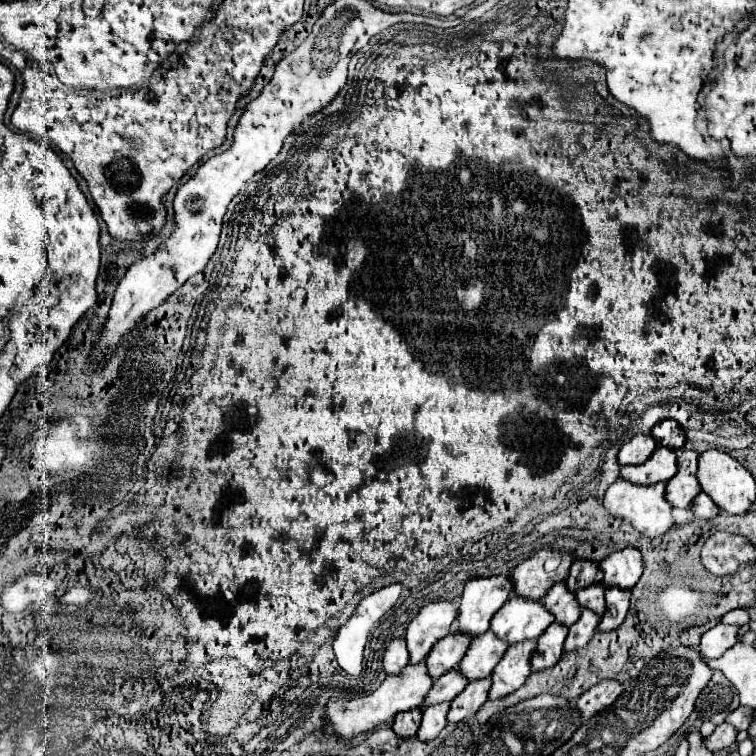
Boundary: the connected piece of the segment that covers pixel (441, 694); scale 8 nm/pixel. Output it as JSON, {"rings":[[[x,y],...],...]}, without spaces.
{"rings":[[[451,669],[449,673],[441,675],[435,683],[433,683],[433,689],[429,689],[429,697],[425,697],[423,705],[419,707],[421,711],[433,703],[449,703],[453,701],[463,689],[467,687],[467,681],[465,677],[461,677],[457,673],[457,669]]]}

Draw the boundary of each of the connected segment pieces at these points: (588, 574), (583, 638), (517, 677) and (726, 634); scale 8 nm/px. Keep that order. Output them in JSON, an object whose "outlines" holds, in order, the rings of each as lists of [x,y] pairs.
{"outlines":[[[[575,561],[569,569],[569,575],[565,579],[565,587],[569,591],[579,591],[583,587],[595,585],[601,581],[601,571],[597,567],[597,563],[591,561]]],[[[583,609],[577,623],[573,623],[569,627],[569,635],[565,639],[565,651],[577,651],[577,649],[585,647],[591,641],[591,637],[595,635],[599,621],[601,621],[599,615],[595,615],[589,609]]],[[[521,641],[517,645],[511,645],[503,659],[497,663],[493,675],[491,675],[491,689],[489,689],[489,699],[499,699],[515,689],[519,689],[525,679],[529,677],[529,657],[535,651],[535,641]]],[[[715,625],[713,629],[705,631],[701,635],[701,643],[699,643],[699,653],[701,657],[705,659],[717,659],[721,657],[729,647],[733,647],[737,643],[735,635],[737,635],[737,629],[735,625]]]]}

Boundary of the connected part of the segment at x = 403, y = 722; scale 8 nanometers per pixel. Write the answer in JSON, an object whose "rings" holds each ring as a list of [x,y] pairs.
{"rings":[[[419,709],[397,713],[395,723],[393,723],[393,731],[397,733],[397,737],[415,737],[419,723],[421,723],[421,711]]]}

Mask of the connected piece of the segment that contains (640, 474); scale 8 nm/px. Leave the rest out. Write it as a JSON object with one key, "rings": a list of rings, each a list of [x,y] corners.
{"rings":[[[659,447],[653,451],[649,461],[641,465],[621,467],[619,477],[633,481],[635,485],[653,485],[659,481],[669,481],[677,473],[677,455],[673,449]]]}

